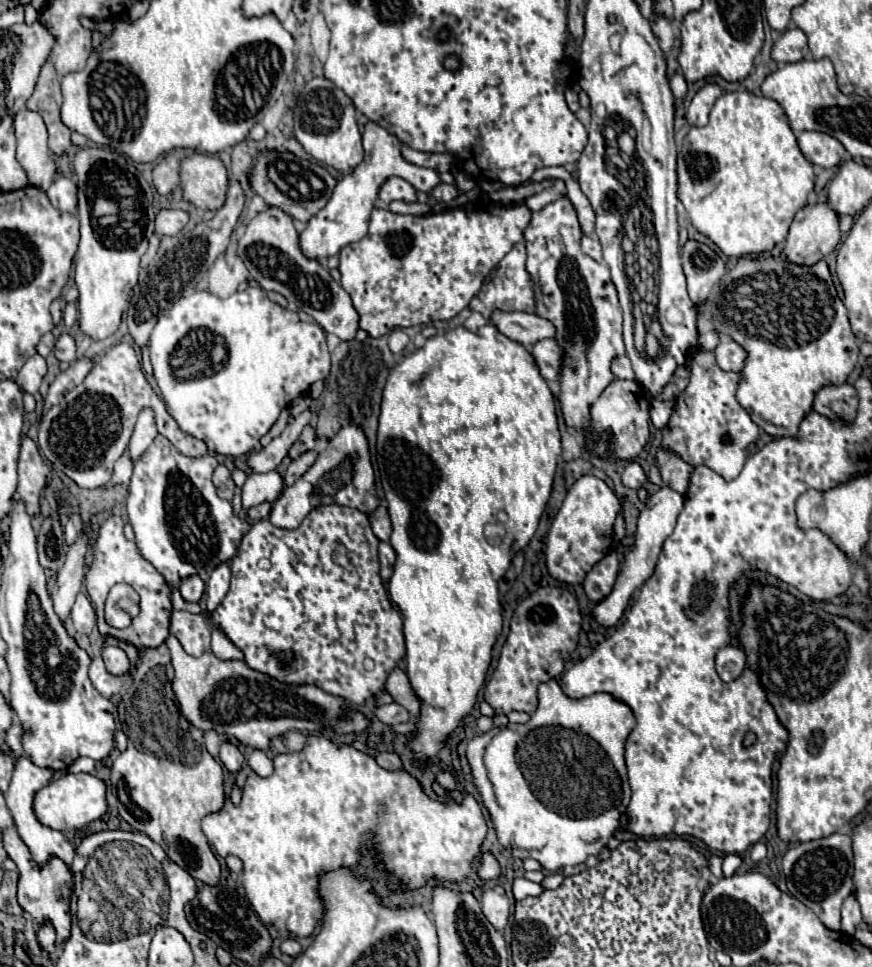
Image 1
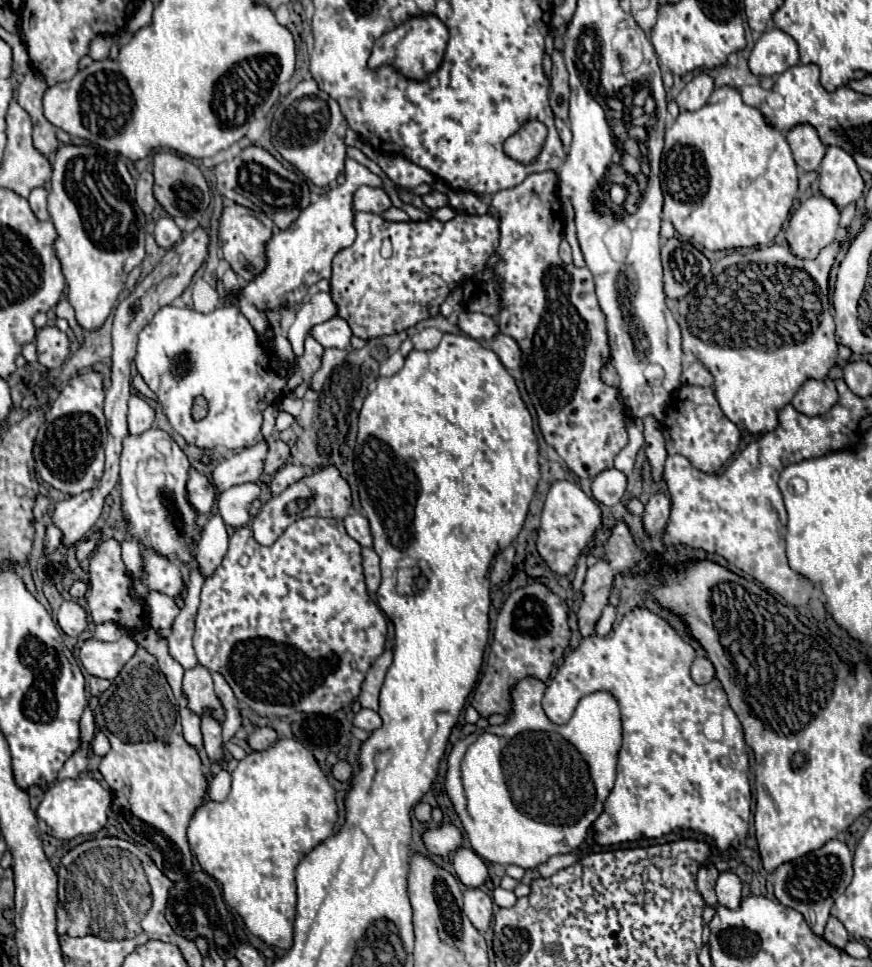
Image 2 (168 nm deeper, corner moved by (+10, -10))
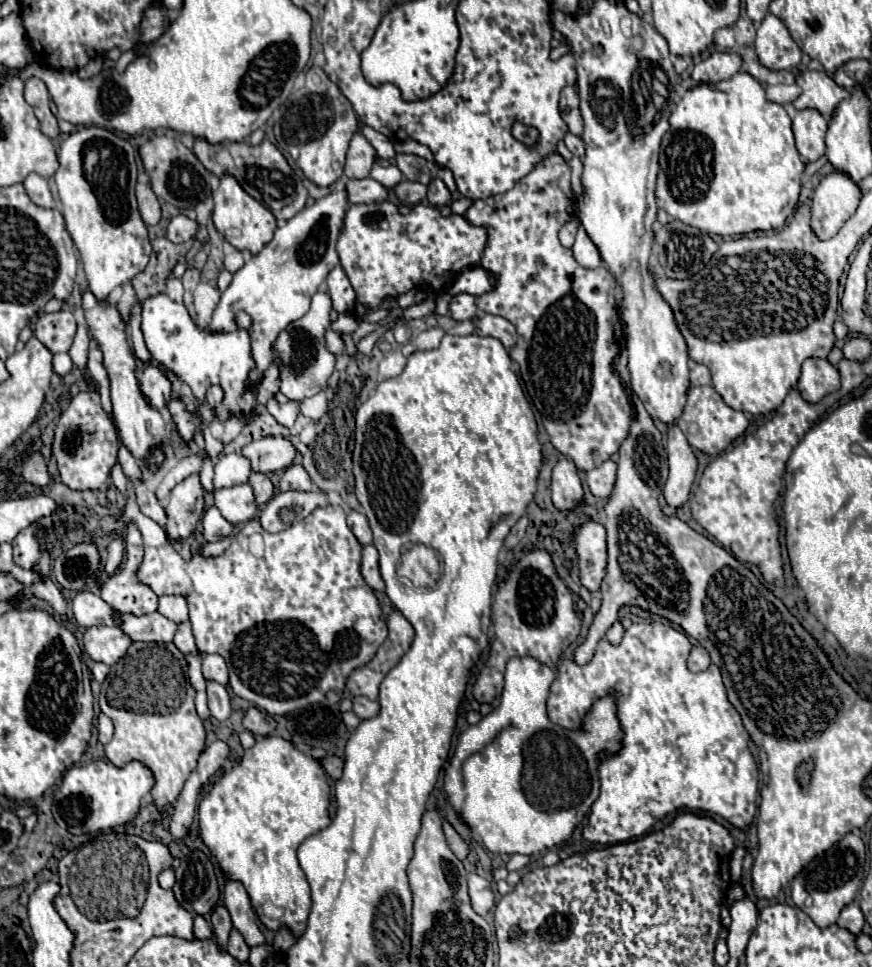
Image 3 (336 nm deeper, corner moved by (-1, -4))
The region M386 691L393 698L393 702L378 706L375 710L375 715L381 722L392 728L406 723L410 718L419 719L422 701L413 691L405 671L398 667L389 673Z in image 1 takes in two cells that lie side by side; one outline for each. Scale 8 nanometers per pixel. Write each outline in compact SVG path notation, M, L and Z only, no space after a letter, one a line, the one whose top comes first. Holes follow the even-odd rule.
M395 668L388 675L386 691L393 698L393 701L403 706L412 719L419 719L422 709L422 701L418 694L415 694L407 673L401 668Z
M394 701L392 704L378 706L375 710L375 715L385 725L390 726L390 728L398 724L406 723L411 718L410 713L407 713L407 710L404 710L403 706L400 706Z

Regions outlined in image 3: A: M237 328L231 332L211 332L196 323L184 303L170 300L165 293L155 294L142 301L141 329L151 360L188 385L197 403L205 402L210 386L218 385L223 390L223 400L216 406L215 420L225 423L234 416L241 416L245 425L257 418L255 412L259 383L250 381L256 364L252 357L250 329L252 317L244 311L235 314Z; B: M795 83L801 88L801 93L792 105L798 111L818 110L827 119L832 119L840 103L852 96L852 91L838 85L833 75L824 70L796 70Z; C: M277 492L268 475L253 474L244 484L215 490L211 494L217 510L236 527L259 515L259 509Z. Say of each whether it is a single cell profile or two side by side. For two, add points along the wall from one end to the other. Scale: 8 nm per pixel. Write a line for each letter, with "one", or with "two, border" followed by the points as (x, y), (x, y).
A: one
B: one
C: two, border (247, 482), (251, 485), (256, 505), (259, 508)

